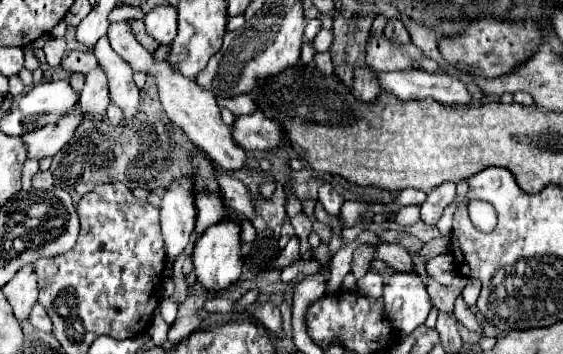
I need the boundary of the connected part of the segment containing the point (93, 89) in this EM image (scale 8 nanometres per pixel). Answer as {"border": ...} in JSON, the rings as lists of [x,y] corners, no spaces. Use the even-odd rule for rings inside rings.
{"border":[[[96,68],[92,72],[86,74],[86,84],[80,92],[80,110],[84,112],[84,120],[90,120],[90,122],[98,122],[106,116],[106,110],[108,110],[108,104],[110,104],[110,98],[108,98],[108,80],[106,80],[106,74],[102,68]]]}

